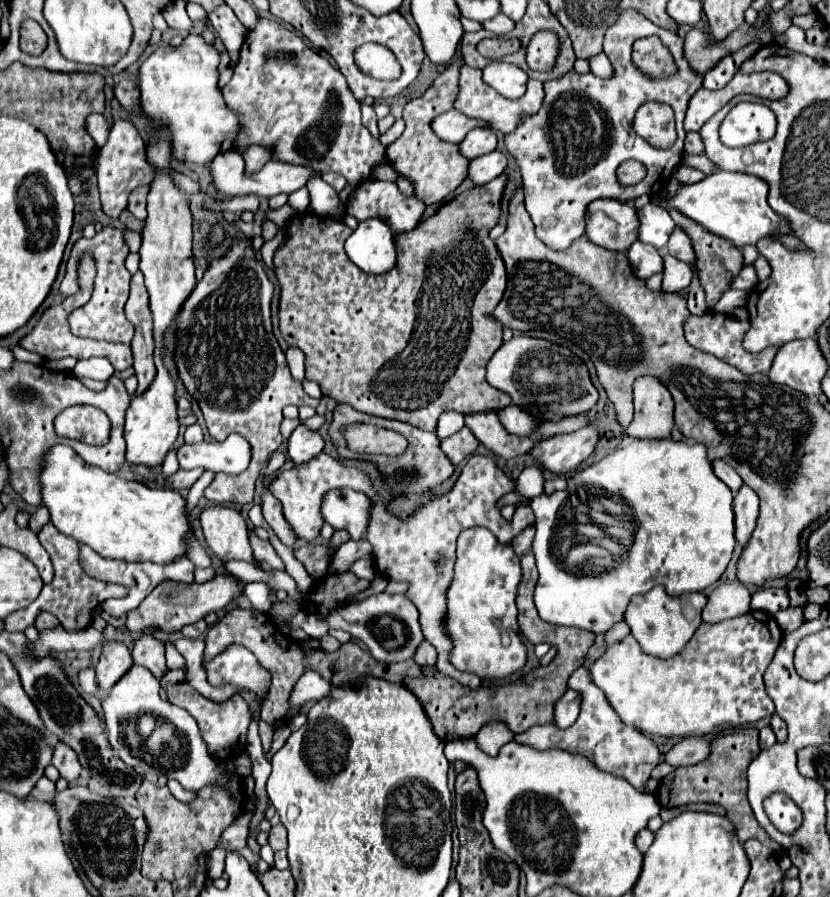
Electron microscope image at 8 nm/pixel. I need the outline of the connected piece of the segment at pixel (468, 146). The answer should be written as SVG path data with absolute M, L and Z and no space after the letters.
M475 128L465 136L465 140L459 144L459 148L461 148L461 154L465 158L473 160L477 156L483 156L483 154L495 150L497 148L497 136L491 128Z

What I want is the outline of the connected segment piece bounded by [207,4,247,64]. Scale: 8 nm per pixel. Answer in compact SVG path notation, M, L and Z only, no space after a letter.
M221 4L213 12L209 12L207 18L215 26L217 34L221 36L221 40L223 40L223 44L225 44L229 56L231 56L231 64L237 64L239 50L245 42L247 28L237 20L233 10L229 10L229 6L225 6L225 4Z

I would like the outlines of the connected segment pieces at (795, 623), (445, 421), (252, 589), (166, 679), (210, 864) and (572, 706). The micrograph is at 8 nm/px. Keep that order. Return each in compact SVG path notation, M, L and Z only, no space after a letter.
M791 606L787 610L777 612L773 618L777 620L777 624L781 626L783 632L793 632L803 624L803 608L805 606Z
M455 411L441 413L437 421L436 435L439 439L457 433L465 426L464 415Z
M251 582L251 584L247 584L245 586L245 596L251 600L255 610L269 614L271 598L269 598L269 586L265 582Z
M178 669L169 671L165 676L160 679L160 684L163 689L168 688L169 686L181 683L185 680L185 671Z
M221 846L213 849L207 856L207 875L211 879L220 878L225 868L227 851Z
M567 690L557 702L555 702L555 726L557 728L569 728L577 716L579 716L579 694L573 690Z

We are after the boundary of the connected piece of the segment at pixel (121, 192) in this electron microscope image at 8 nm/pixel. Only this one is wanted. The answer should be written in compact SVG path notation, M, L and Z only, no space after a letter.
M113 120L109 130L109 138L97 156L97 180L101 192L103 212L109 218L119 218L119 214L127 208L127 196L137 186L149 186L155 180L155 168L147 162L147 148L137 128L129 120Z

